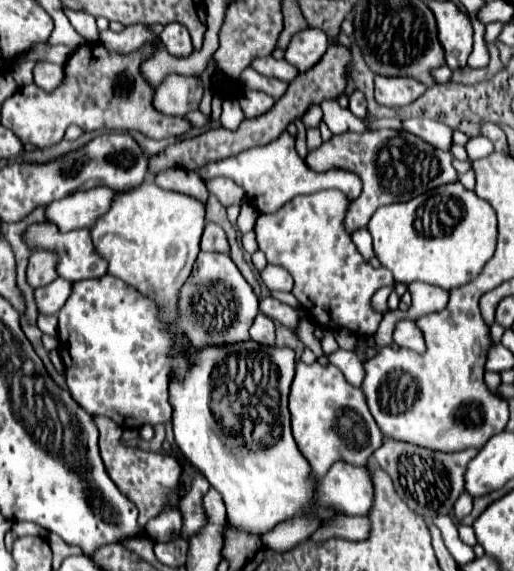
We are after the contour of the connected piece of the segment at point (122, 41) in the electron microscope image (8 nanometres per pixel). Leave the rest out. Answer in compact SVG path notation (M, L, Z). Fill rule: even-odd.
M127 26L123 32L115 34L111 30L105 30L101 32L101 38L99 38L103 44L107 44L107 48L115 50L115 52L121 52L121 54L127 54L127 52L133 52L137 50L141 44L149 42L149 40L157 40L149 30L147 26Z

